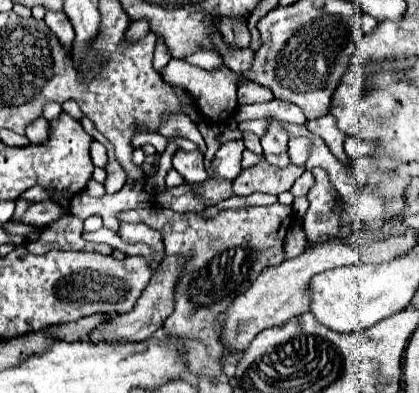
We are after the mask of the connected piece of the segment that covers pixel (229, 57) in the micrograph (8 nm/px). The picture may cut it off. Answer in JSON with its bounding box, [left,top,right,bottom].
[212,29,254,73]

